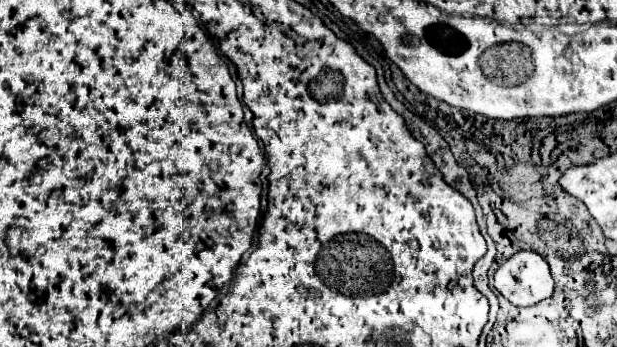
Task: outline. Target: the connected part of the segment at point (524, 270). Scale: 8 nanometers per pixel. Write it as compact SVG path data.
M519 251L495 271L495 289L515 307L531 307L553 295L553 277L539 253Z

